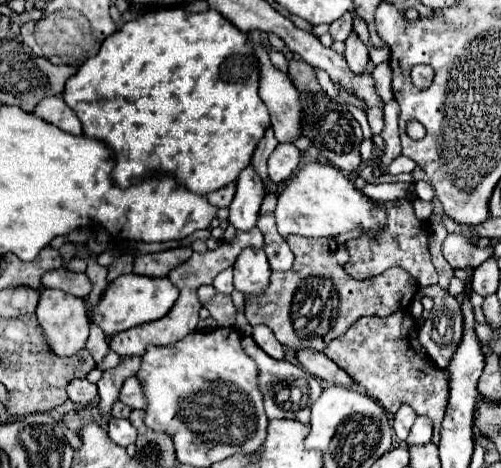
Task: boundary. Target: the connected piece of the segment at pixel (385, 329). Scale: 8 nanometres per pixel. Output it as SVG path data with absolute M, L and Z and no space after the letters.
M407 311L393 313L389 317L361 317L351 329L333 339L325 353L347 371L355 383L367 389L387 413L395 413L401 403L409 403L417 415L425 415L433 422L434 433L431 441L438 445L440 429L447 405L447 373L435 369L431 357L417 341L417 325Z

